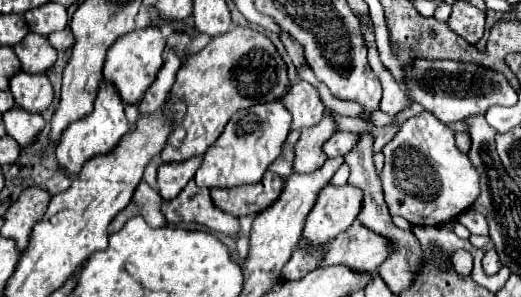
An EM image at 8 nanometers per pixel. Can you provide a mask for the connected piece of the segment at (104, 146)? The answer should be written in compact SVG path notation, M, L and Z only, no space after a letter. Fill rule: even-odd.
M102 80L94 100L94 110L84 118L68 124L68 128L64 130L56 146L58 162L62 168L68 170L70 176L76 176L86 160L90 160L96 154L110 152L126 132L128 132L128 120L124 116L124 102L120 102L120 96L116 94L116 86L108 86L108 82Z

